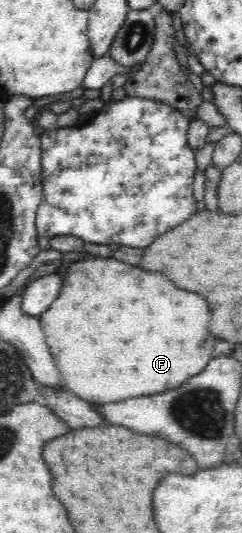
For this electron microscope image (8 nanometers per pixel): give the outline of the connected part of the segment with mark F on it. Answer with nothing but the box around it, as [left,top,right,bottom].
[39,256,214,405]

